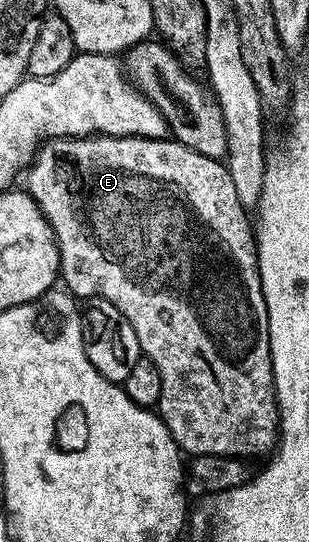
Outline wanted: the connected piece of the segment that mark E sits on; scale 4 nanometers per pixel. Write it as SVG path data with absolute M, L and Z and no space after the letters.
M84 134L84 135L82 135L82 136L68 136L68 137L65 137L65 138L53 138L53 139L50 139L50 140L47 140L47 141L44 141L44 142L43 142L43 143L42 143L42 145L40 145L40 146L39 146L39 147L38 147L38 150L37 150L37 153L36 153L36 154L35 154L35 156L34 156L34 158L33 158L33 161L32 161L32 162L31 162L31 163L30 163L30 165L28 165L28 166L27 166L27 167L26 167L26 170L25 170L25 175L26 175L26 174L27 174L27 186L26 186L26 185L25 185L25 190L26 190L26 193L28 193L28 194L30 194L30 195L31 195L31 198L32 198L32 200L34 200L34 202L36 202L36 203L37 203L37 204L38 204L38 205L39 205L39 211L40 211L40 212L42 212L42 213L43 213L43 215L45 215L45 217L47 217L47 222L48 222L48 224L50 224L50 226L51 226L51 231L52 231L52 232L53 232L53 233L55 233L55 243L57 243L57 244L58 244L58 246L59 246L59 272L60 272L60 275L61 275L61 282L64 282L64 284L63 284L63 283L62 283L62 285L63 285L63 286L64 286L64 287L66 287L66 289L67 289L67 290L68 290L68 291L70 291L70 293L71 293L71 294L72 294L72 295L74 295L74 297L75 297L75 298L76 298L76 299L79 299L79 300L86 300L86 299L88 299L88 298L104 298L104 299L105 299L105 300L109 300L109 304L113 304L113 308L117 308L117 312L121 312L121 313L122 313L122 314L123 314L123 315L124 315L124 316L125 316L125 320L129 320L129 324L133 324L133 332L137 332L137 340L138 340L138 341L139 341L139 349L140 349L140 351L141 351L141 354L142 354L142 357L145 357L145 358L148 358L148 359L149 359L149 360L153 360L153 364L157 364L157 372L161 372L161 396L160 396L160 397L159 397L159 405L158 405L158 407L157 407L157 413L158 413L158 415L159 415L159 417L160 417L160 418L162 418L162 420L163 420L163 423L164 423L164 424L166 424L166 425L167 425L167 431L169 431L169 433L171 433L171 435L172 435L172 436L173 436L173 440L174 440L174 441L175 441L175 443L177 443L177 444L178 444L178 446L179 446L179 448L180 448L180 451L183 451L183 452L188 452L188 451L187 451L187 450L191 450L191 451L190 451L190 452L206 452L206 453L208 453L208 454L228 454L228 455L229 455L229 456L230 456L230 457L231 457L231 458L241 458L241 459L244 459L244 460L252 460L252 459L251 459L251 458L255 458L255 457L257 457L257 456L258 456L258 454L267 454L267 453L268 453L268 454L267 454L267 455L270 455L270 454L271 454L271 453L272 453L272 451L274 451L274 450L275 450L275 449L276 449L276 446L277 446L277 443L278 443L278 441L279 441L279 409L278 409L278 408L277 408L277 404L276 404L276 403L275 403L275 385L274 385L274 384L273 384L273 372L272 372L272 371L271 371L271 357L270 357L270 356L269 356L269 346L268 346L268 344L267 344L267 340L266 340L266 337L264 337L264 335L263 335L263 334L262 334L262 333L261 333L261 326L260 326L260 323L259 323L259 326L258 326L258 324L257 324L257 323L255 323L255 314L254 314L254 312L253 312L253 311L251 311L251 302L250 302L250 300L249 300L249 299L247 299L247 298L246 298L246 296L245 296L245 295L243 295L243 286L242 286L242 284L241 284L241 283L239 283L239 270L238 270L238 268L237 268L237 267L235 267L235 261L237 261L237 260L238 260L238 258L239 258L239 257L241 257L241 256L242 256L242 254L243 254L243 253L245 253L245 252L246 252L246 250L247 250L247 253L248 253L248 250L249 250L249 243L250 243L250 242L251 242L251 241L252 241L252 238L253 238L253 234L252 234L252 231L251 231L251 230L250 230L250 229L249 229L249 222L248 222L248 226L247 226L247 218L246 218L246 216L245 216L245 215L243 215L243 214L246 214L246 213L245 213L245 208L244 208L244 206L242 206L242 205L241 205L241 203L240 203L240 202L239 202L239 197L238 197L238 196L237 196L237 194L236 194L236 192L235 192L235 189L234 189L234 188L233 188L233 182L232 182L232 180L231 180L231 177L230 177L230 176L229 176L229 172L228 172L228 171L227 171L227 167L226 167L226 165L224 165L224 163L223 163L223 162L222 162L222 161L220 161L220 159L217 159L217 158L210 158L210 157L209 157L209 156L201 156L201 152L193 152L193 148L185 148L185 144L181 144L181 143L180 143L180 142L176 142L176 141L174 141L174 140L168 140L168 139L167 139L167 138L138 138L138 137L137 137L137 136L125 136L125 137L124 137L124 138L122 138L122 137L121 137L121 136L115 136L115 135L113 135L113 134Z

